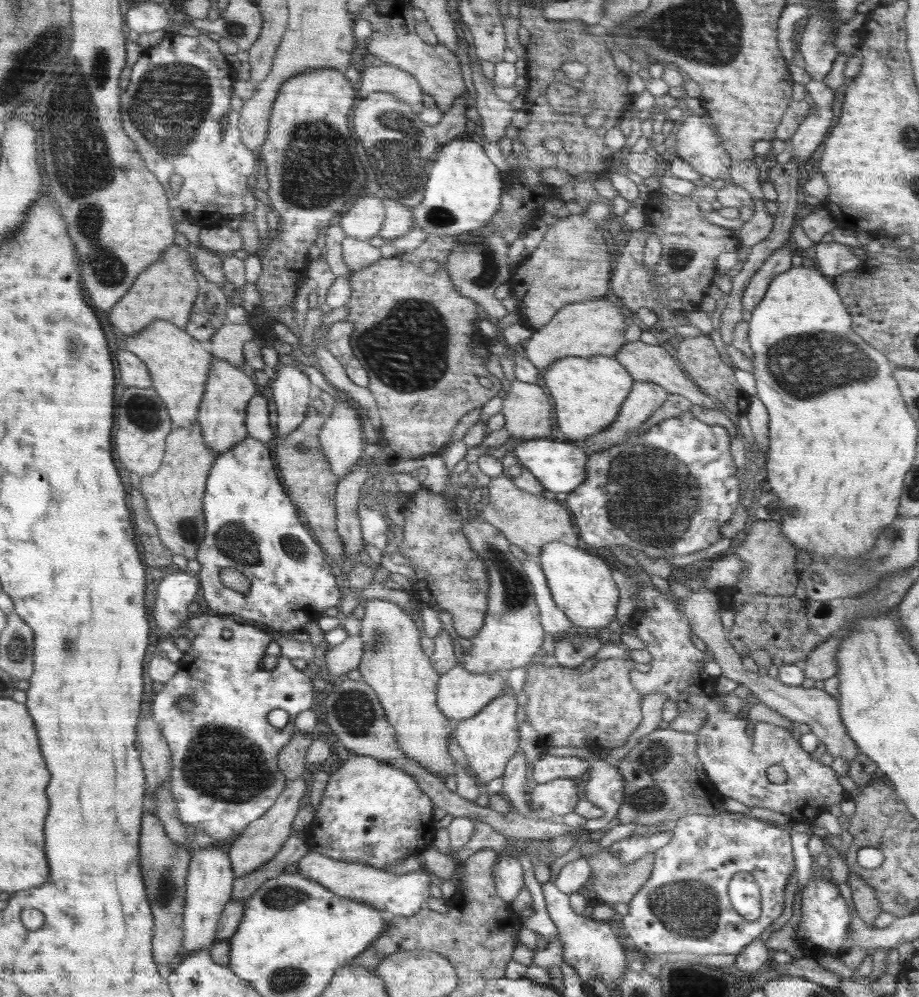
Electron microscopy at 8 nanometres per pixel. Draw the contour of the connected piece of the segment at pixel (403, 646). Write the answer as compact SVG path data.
M372 599L365 604L364 618L361 620L360 636L364 647L358 669L362 680L368 683L383 705L387 714L387 721L395 727L399 746L402 747L408 759L418 762L430 773L444 782L446 774L456 775L454 762L448 754L448 740L452 728L448 724L448 717L440 712L436 700L436 690L439 690L438 674L434 666L430 666L431 659L422 652L420 644L420 630L416 628L414 620L402 612L402 608L393 602L382 599Z

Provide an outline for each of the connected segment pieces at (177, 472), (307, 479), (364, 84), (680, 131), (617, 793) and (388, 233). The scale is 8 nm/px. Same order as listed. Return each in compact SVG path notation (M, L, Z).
M196 420L194 425L186 428L174 427L172 438L168 438L168 454L164 454L164 466L156 473L141 478L141 492L146 500L148 513L157 526L159 539L164 547L173 555L182 555L188 560L194 559L198 545L205 535L205 516L202 508L202 498L206 489L206 479L216 462L214 450L204 444L203 431Z
M310 407L307 416L296 431L290 432L283 438L283 443L277 446L276 466L288 485L288 495L300 512L306 516L306 522L314 532L314 536L319 538L320 546L323 546L334 560L338 562L340 560L344 564L346 546L337 530L337 507L334 506L338 477L330 472L330 464L327 458L324 458L322 446L318 442L322 426L324 426L324 416L318 407Z
M383 63L380 66L376 64L368 66L360 75L358 80L360 99L376 92L388 93L411 106L416 114L423 112L423 88L420 88L419 82L416 82L416 78L408 71Z
M695 114L685 115L673 130L672 141L677 156L686 160L696 172L712 179L722 177L726 181L725 186L734 184L729 173L732 164L731 155L719 144L716 135L710 129L710 121L707 115L705 117Z
M598 759L590 765L592 772L586 781L586 796L584 798L594 803L598 808L605 810L600 818L586 820L583 829L586 831L602 831L607 826L620 808L624 787L623 776L616 767L616 763L609 759Z
M382 199L385 208L385 219L378 232L378 237L395 240L403 237L414 227L414 216L411 207L397 199Z

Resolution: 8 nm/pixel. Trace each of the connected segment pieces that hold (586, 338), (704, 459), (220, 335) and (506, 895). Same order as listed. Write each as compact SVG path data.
M608 297L564 305L547 325L534 331L532 336L520 346L521 353L543 374L550 364L559 358L613 356L624 344L624 332L626 332L624 322L626 318L622 310L614 306Z
M687 411L652 426L640 437L629 438L623 444L590 456L586 481L570 493L565 506L576 517L583 546L610 562L616 558L606 549L608 546L628 545L654 558L684 556L700 548L710 548L722 538L718 528L732 518L738 502L738 478L726 428L708 426Z
M227 322L206 343L207 351L211 355L226 359L236 366L245 365L242 355L244 342L253 340L254 332L249 323L234 324Z
M506 854L500 859L495 870L497 893L504 899L514 901L519 892L524 888L522 882L522 867L520 861L513 854Z

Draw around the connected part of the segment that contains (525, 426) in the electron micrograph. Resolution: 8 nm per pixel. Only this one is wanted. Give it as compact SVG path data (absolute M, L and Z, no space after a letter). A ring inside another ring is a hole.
M516 379L502 401L501 413L510 435L523 441L548 436L552 430L552 404L540 384Z

